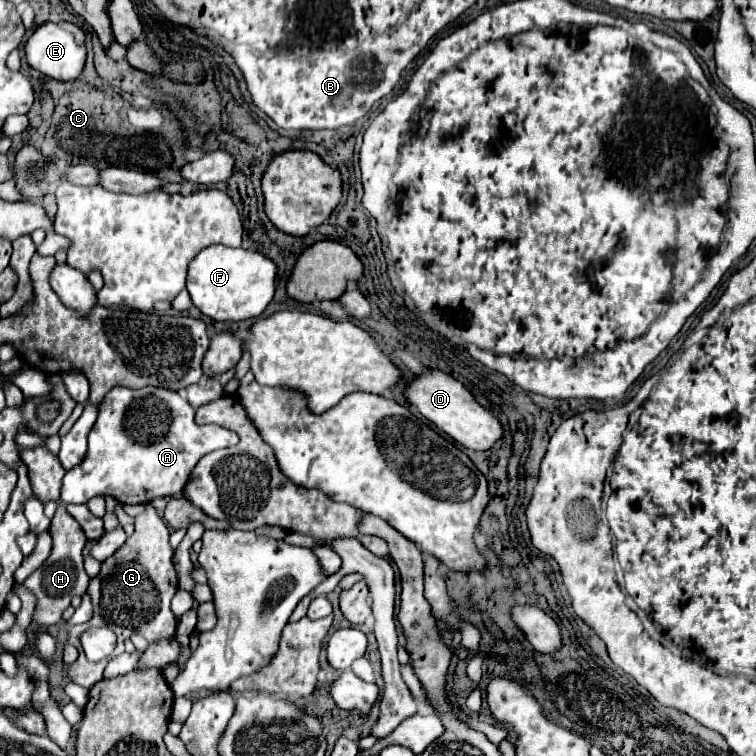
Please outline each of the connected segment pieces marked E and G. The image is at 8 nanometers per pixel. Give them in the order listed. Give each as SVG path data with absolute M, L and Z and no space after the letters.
M44 22L40 26L36 26L30 34L30 38L26 40L24 44L24 54L26 54L26 62L42 72L44 76L48 78L54 78L54 80L62 80L62 82L68 82L68 80L76 80L84 68L84 60L86 60L86 48L84 48L84 32L70 24L70 22Z
M146 504L146 510L136 516L134 534L110 556L102 562L98 576L94 576L88 584L88 594L92 598L94 616L90 622L82 626L74 626L70 630L68 644L74 644L80 650L80 656L74 664L68 666L68 676L74 684L84 688L94 686L102 680L102 670L92 670L92 662L86 660L80 648L80 634L94 626L106 626L114 630L118 636L118 646L112 656L124 652L124 642L130 638L134 630L142 632L148 642L158 642L162 638L174 638L174 614L170 610L170 600L176 590L176 570L172 564L172 548L168 542L168 528L164 520L158 516L154 506Z

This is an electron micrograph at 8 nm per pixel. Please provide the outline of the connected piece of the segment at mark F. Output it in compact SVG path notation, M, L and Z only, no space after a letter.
M210 246L200 250L188 266L186 290L190 292L192 304L208 318L218 322L238 322L260 316L274 296L276 264L254 250Z

